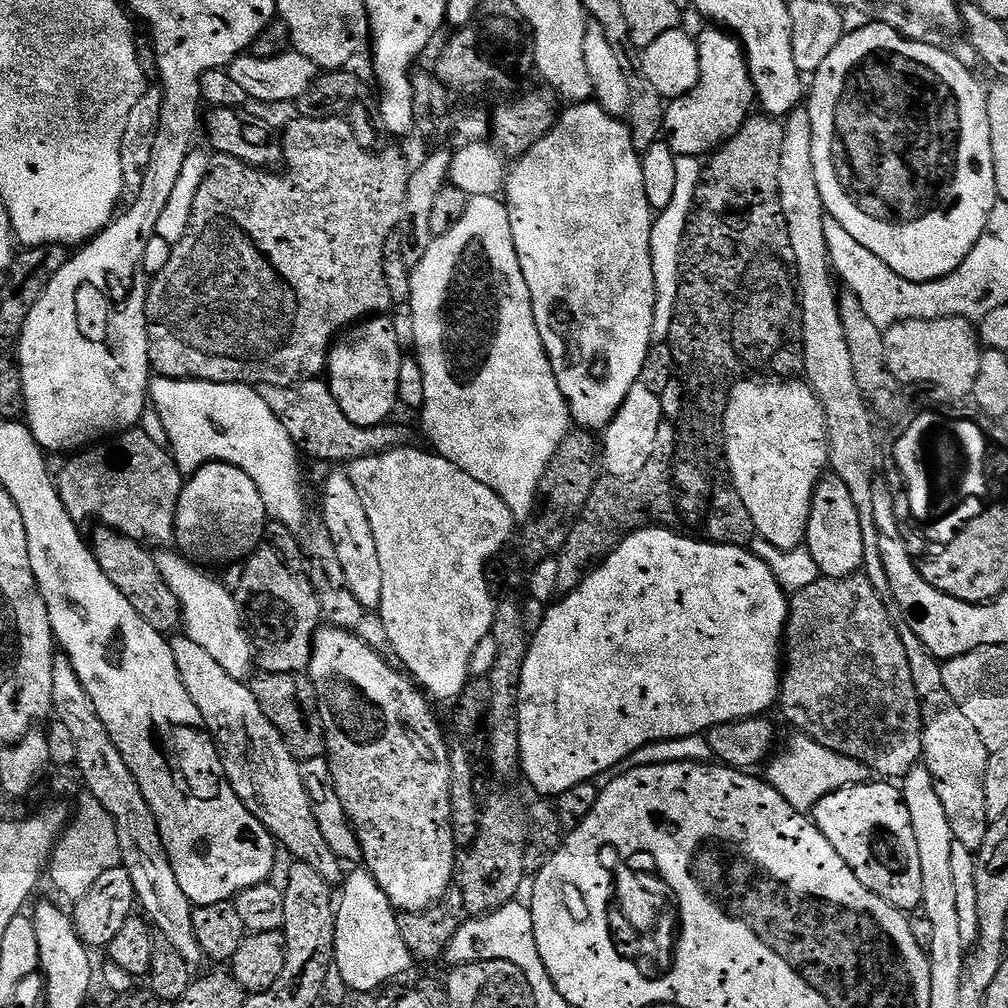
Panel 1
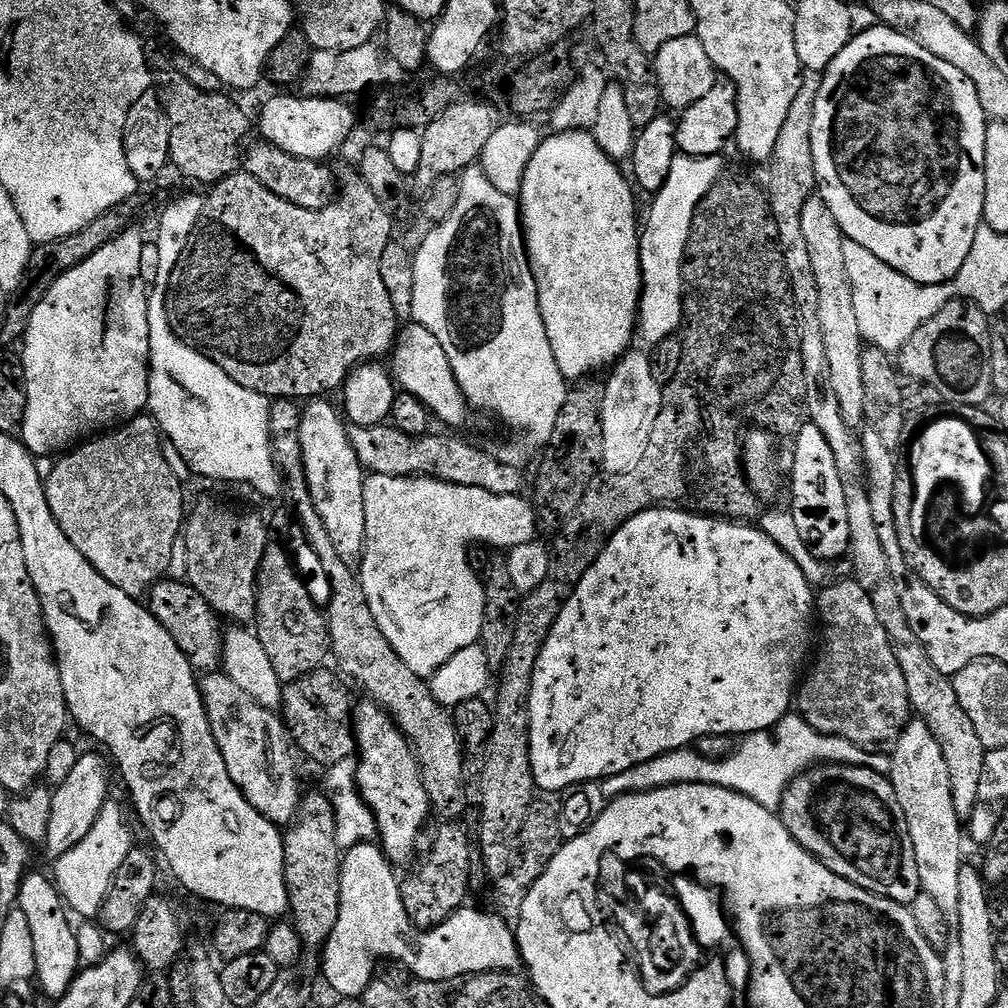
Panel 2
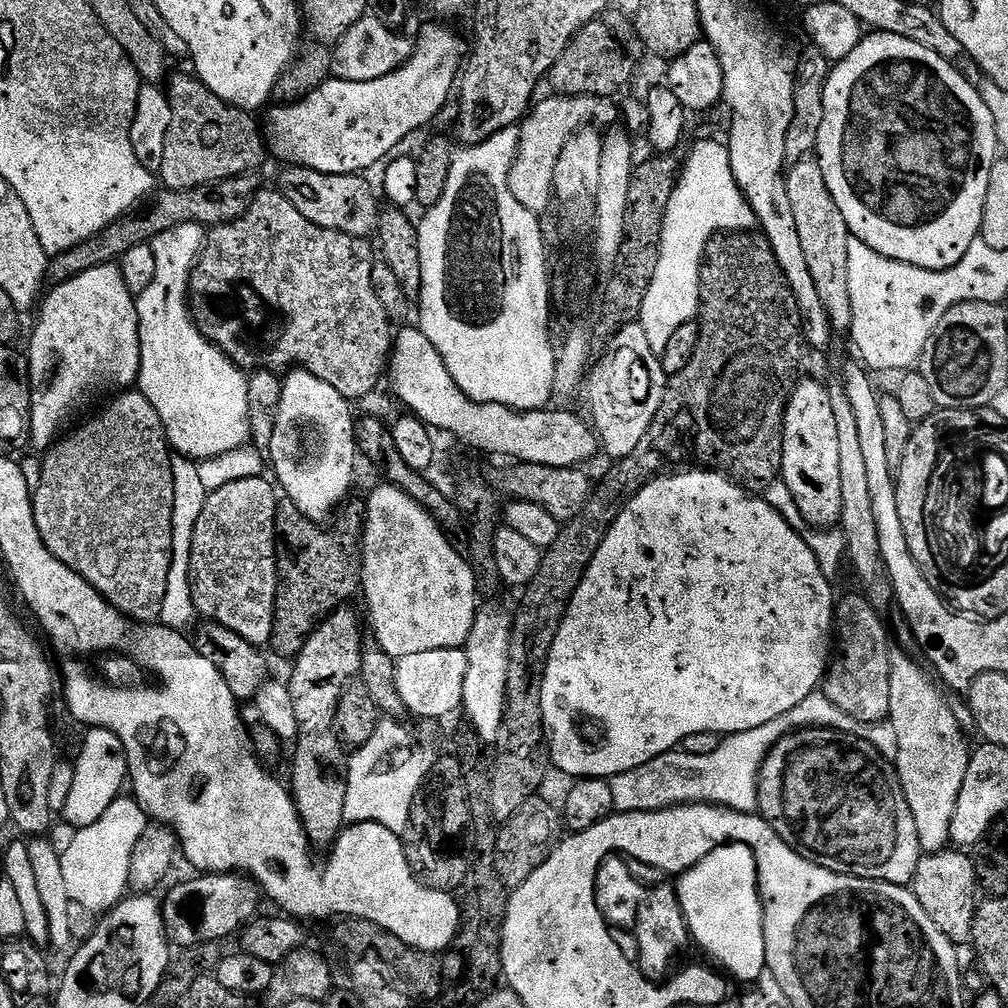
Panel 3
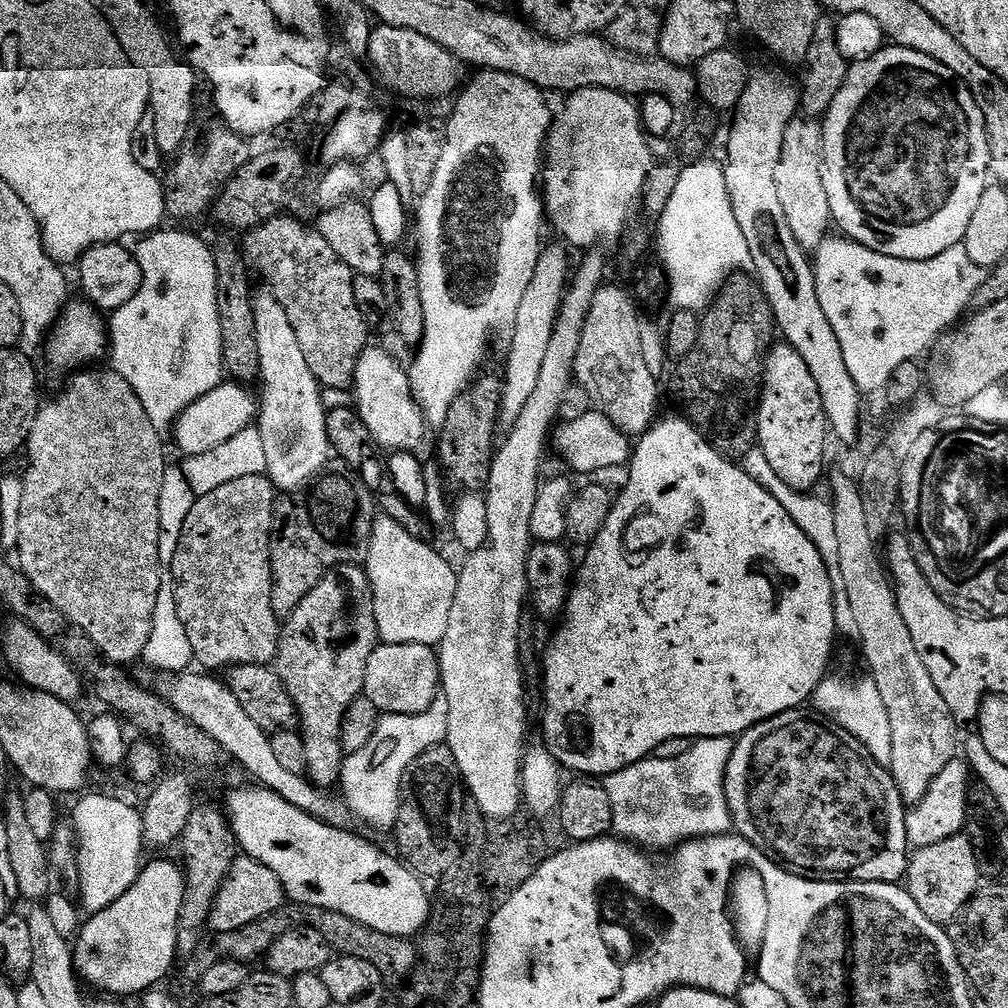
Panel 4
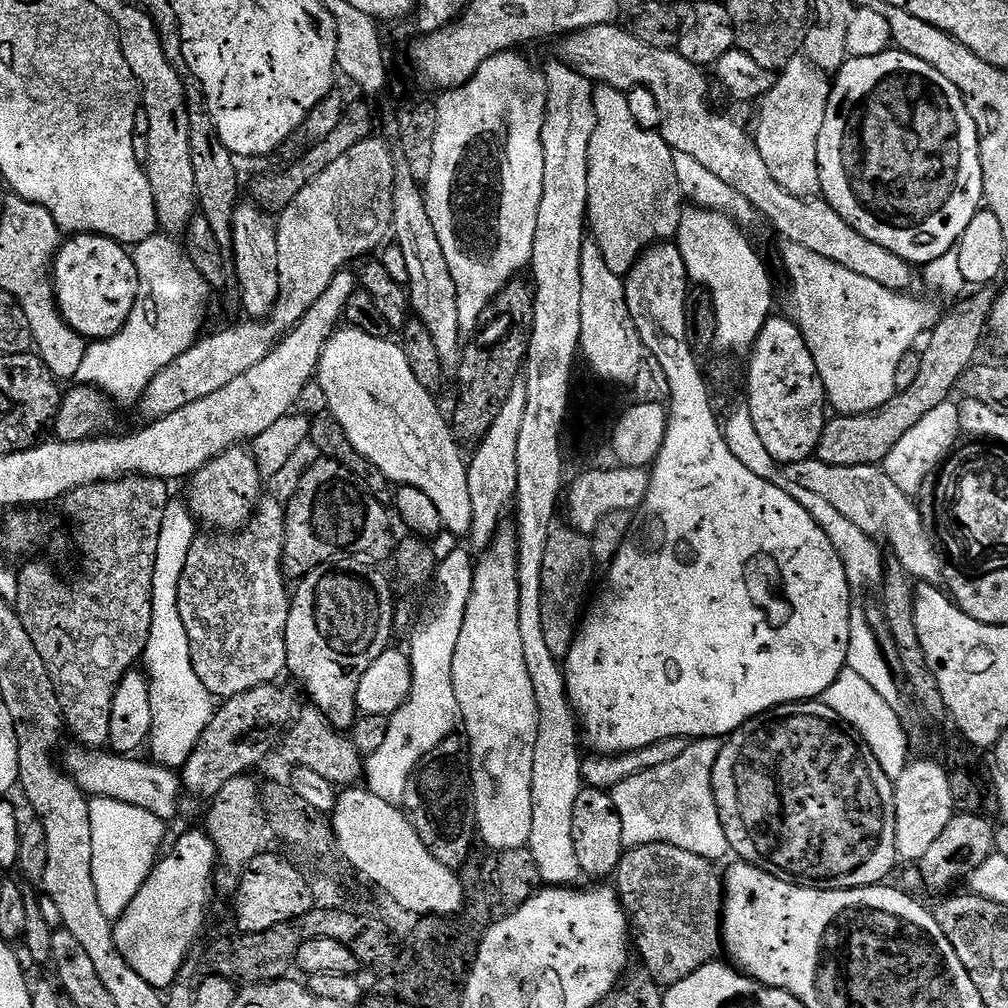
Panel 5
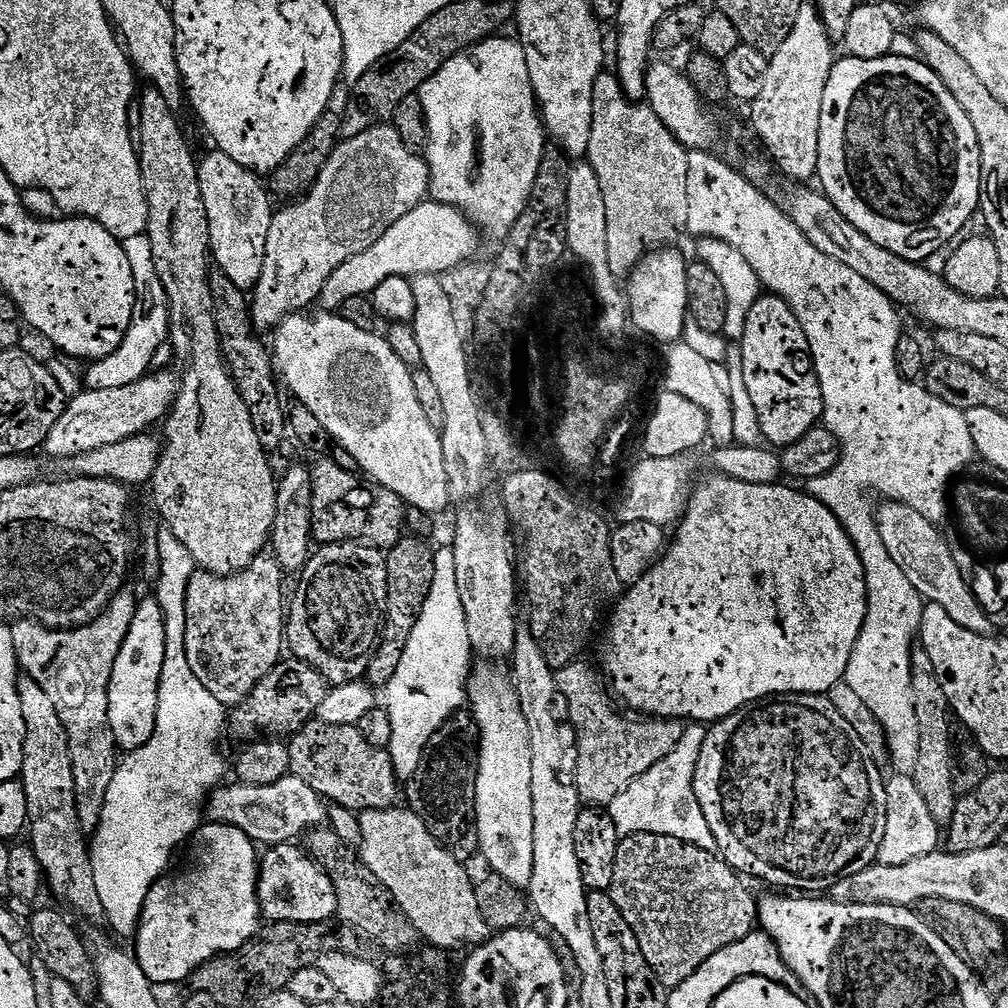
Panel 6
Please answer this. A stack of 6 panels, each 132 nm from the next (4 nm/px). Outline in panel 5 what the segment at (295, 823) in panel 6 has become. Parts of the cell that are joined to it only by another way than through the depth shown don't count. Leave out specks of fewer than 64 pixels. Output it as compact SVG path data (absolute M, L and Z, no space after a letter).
M74 746L67 754L65 769L76 785L85 795L95 798L106 796L114 801L126 802L128 805L138 806L148 810L159 820L170 822L181 812L184 816L192 816L196 812L197 801L185 794L184 785L177 771L170 770L156 764L146 764L139 757L115 754L108 750L91 749Z

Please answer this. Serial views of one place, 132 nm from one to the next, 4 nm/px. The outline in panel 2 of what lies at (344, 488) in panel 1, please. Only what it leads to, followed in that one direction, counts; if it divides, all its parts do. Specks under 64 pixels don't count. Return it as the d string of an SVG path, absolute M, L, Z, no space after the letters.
M316 398L303 409L300 426L302 458L313 504L326 524L339 557L346 566L356 570L364 559L366 547L366 469L360 464L358 454L354 454L354 446L348 437L349 425L341 409L337 405L335 408L330 401L328 398Z

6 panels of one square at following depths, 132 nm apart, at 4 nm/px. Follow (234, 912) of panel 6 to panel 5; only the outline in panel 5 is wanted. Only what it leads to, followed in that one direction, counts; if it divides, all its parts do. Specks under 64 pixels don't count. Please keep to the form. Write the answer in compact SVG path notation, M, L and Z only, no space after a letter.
M204 830L182 833L170 848L168 856L166 852L157 859L152 873L142 882L142 890L134 894L134 902L126 906L112 930L118 954L126 958L130 970L138 970L150 986L161 990L171 989L176 983L189 959L188 951L208 920L218 863L214 842Z

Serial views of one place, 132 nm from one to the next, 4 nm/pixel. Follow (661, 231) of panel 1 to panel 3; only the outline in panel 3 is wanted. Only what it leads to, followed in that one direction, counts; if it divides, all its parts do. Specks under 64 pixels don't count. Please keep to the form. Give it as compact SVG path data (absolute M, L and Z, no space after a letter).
M704 140L693 146L682 167L679 169L676 186L667 203L663 216L663 228L660 234L660 253L654 266L652 281L646 290L646 296L640 304L638 327L646 334L650 350L663 357L660 348L666 350L664 340L670 342L674 334L684 324L693 323L699 313L700 289L695 287L693 276L693 252L706 240L706 234L720 224L728 224L732 214L724 202L725 186L732 186L729 152L725 143Z

